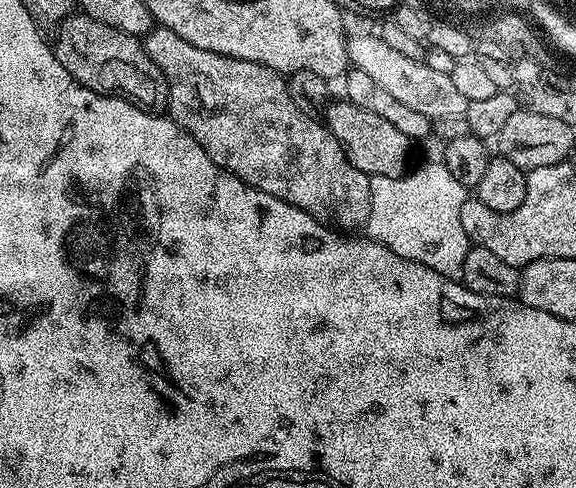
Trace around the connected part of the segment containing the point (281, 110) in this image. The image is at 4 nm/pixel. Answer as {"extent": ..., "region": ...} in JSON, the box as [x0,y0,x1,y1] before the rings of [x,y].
{"extent":[144,26,371,232],"region":[[[157,26],[144,35],[145,51],[159,64],[169,85],[168,117],[182,126],[193,139],[215,160],[221,170],[231,172],[251,188],[267,192],[295,208],[307,212],[317,222],[341,232],[361,232],[369,225],[371,216],[370,175],[359,172],[343,152],[339,140],[328,126],[313,114],[303,112],[291,100],[289,83],[282,75],[263,64],[251,60],[235,60],[195,48],[183,36],[175,36],[165,26]]]}

